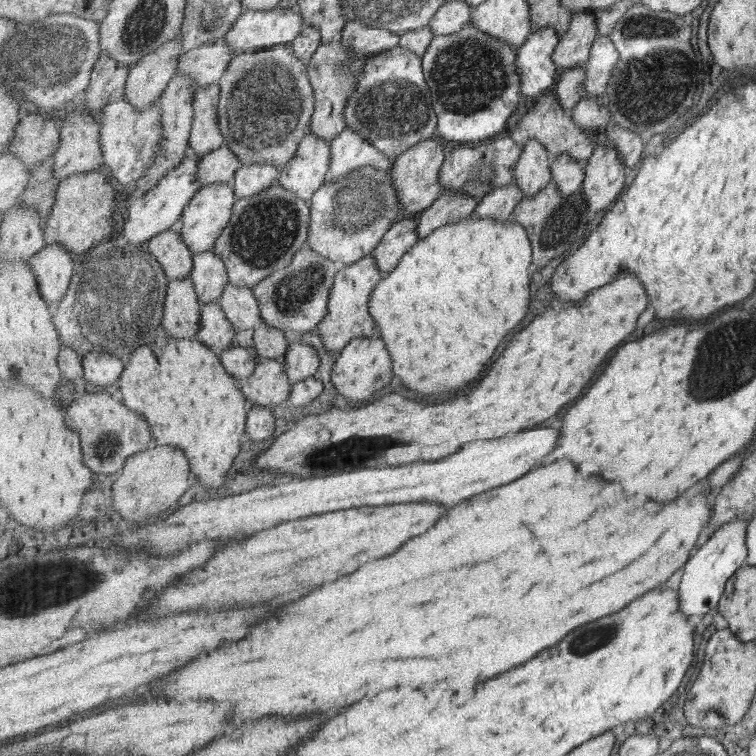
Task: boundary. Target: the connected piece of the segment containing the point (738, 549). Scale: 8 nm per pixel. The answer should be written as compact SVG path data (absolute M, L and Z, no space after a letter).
M735 519L725 524L717 534L713 535L709 542L699 547L688 563L684 566L684 574L680 578L680 604L682 612L692 619L699 619L707 613L714 613L720 605L724 591L731 582L732 577L741 568L747 566L749 558L748 549L748 523L747 519Z

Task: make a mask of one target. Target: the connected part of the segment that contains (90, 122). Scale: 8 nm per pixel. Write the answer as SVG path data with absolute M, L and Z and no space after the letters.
M84 108L75 109L68 114L63 120L60 128L60 145L54 158L54 178L62 181L69 179L71 176L92 172L98 170L104 164L105 154L103 145L100 142L100 131L102 124L99 126Z

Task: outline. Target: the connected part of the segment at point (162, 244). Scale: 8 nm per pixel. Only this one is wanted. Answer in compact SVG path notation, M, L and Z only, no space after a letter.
M179 220L178 224L169 228L167 232L155 236L147 244L149 252L161 262L171 282L189 277L194 267L194 253L183 241L182 226L183 220Z

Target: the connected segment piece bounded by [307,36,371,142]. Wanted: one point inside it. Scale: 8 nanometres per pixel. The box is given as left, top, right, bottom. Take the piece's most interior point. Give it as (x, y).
(334, 70)

